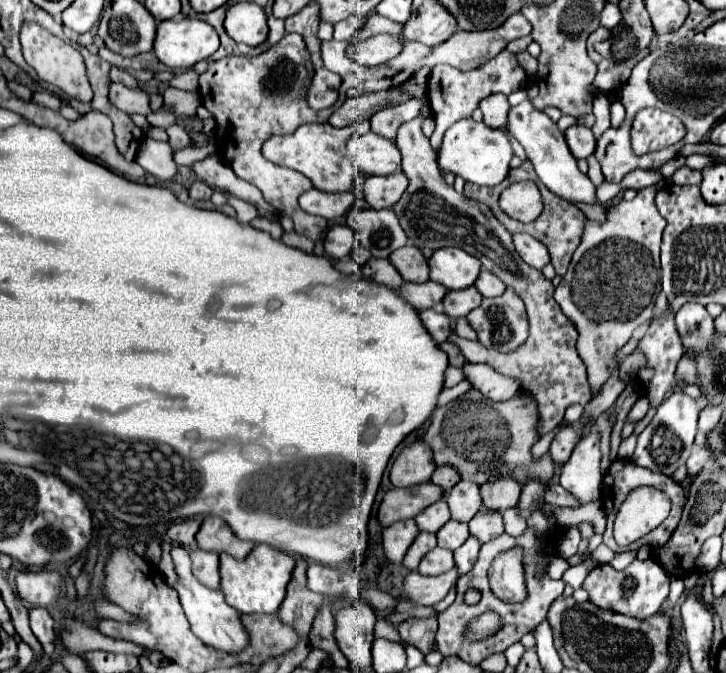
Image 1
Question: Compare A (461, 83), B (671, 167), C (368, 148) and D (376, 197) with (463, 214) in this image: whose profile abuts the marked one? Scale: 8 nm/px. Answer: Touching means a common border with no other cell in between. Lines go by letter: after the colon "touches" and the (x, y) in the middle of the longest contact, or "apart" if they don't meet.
A: touches (431, 145)
B: apart
C: touches (399, 154)
D: touches (406, 186)

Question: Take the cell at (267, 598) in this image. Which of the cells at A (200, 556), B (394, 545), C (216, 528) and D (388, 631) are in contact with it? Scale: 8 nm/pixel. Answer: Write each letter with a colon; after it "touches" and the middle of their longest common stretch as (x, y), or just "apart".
A: touches (219, 572)
B: apart
C: touches (237, 557)
D: apart

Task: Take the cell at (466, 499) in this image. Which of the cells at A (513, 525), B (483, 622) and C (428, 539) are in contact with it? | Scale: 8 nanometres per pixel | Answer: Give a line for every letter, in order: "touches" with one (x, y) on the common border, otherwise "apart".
A: apart
B: apart
C: apart

